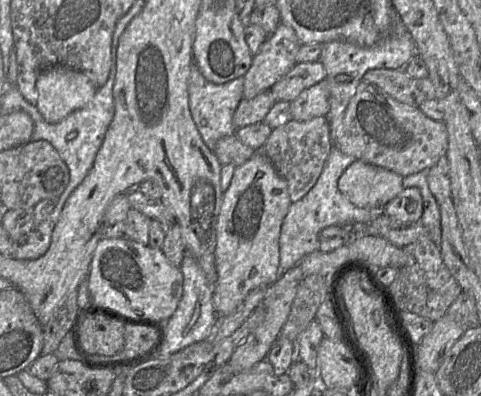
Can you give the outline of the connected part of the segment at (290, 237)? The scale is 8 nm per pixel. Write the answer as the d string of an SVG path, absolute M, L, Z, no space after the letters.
M332 143L330 154L322 173L308 194L292 203L281 226L279 239L280 275L299 264L303 257L319 251L319 233L329 226L351 226L355 223L370 223L383 215L383 209L364 209L351 203L338 188L338 181L356 159L342 153Z

